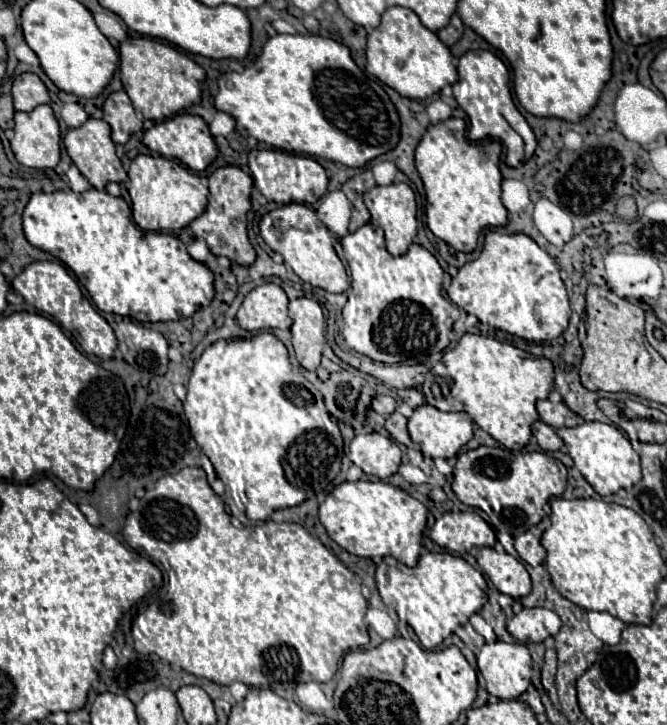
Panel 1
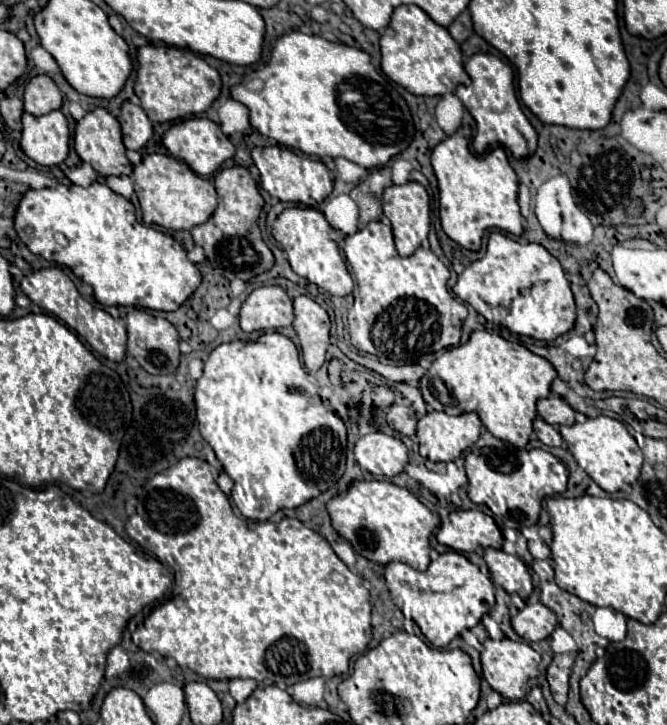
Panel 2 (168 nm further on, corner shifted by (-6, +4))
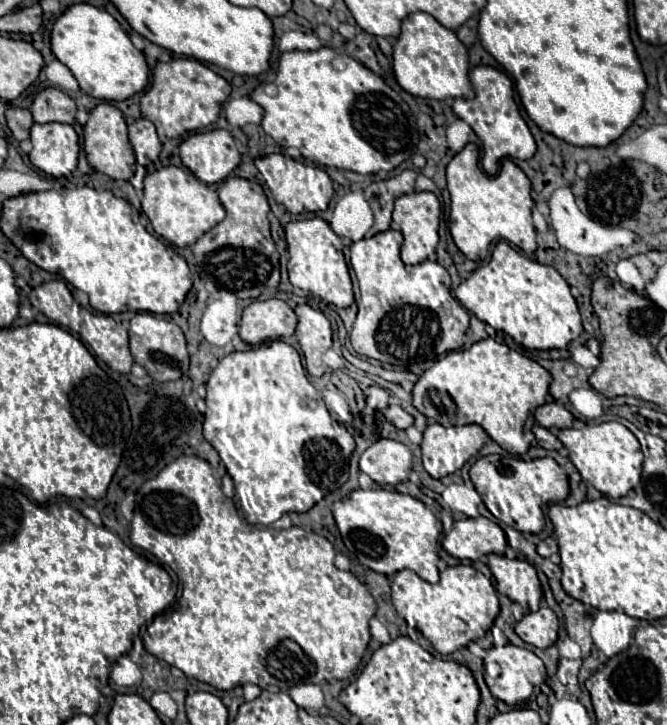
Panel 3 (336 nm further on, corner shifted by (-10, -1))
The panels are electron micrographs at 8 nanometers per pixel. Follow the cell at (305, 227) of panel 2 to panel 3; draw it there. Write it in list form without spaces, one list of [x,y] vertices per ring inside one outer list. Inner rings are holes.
[[[304,219],[304,221],[292,221],[284,227],[286,231],[286,243],[288,243],[288,275],[290,283],[294,287],[300,287],[302,291],[310,291],[318,297],[322,297],[328,303],[334,303],[336,307],[350,307],[354,303],[354,291],[352,291],[352,279],[350,271],[344,259],[344,245],[340,237],[332,231],[332,227],[324,219]]]

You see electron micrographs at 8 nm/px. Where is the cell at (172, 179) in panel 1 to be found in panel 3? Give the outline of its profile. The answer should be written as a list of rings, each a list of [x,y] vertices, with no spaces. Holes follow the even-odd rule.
[[[162,167],[144,177],[142,210],[150,219],[154,231],[176,247],[190,247],[210,227],[224,219],[224,207],[214,187],[196,179],[180,167]]]

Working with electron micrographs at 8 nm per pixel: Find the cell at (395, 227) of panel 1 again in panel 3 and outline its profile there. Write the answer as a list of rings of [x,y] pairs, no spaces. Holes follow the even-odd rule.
[[[420,191],[420,193],[398,197],[396,203],[394,203],[392,219],[394,219],[394,223],[398,223],[400,233],[404,235],[404,243],[402,243],[400,253],[402,253],[402,261],[406,265],[416,265],[416,263],[422,263],[426,259],[430,259],[430,261],[436,259],[438,225],[440,225],[440,203],[438,203],[434,193]]]

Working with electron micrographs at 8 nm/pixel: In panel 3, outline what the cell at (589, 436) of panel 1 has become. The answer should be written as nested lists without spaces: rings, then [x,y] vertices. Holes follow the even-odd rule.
[[[618,421],[584,424],[580,428],[558,431],[558,439],[570,451],[570,461],[580,471],[582,479],[594,485],[606,497],[624,497],[640,483],[642,475],[642,451],[638,439]]]

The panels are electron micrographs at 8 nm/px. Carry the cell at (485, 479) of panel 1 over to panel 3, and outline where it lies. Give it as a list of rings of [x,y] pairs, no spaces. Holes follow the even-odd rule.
[[[484,455],[470,467],[470,479],[488,511],[520,533],[540,533],[544,529],[544,503],[568,497],[568,475],[552,457],[524,461],[512,455]]]

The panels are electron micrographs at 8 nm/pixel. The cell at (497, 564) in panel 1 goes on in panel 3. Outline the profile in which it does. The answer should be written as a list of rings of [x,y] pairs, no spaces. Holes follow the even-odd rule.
[[[490,555],[488,567],[496,579],[496,589],[508,595],[514,603],[536,612],[540,607],[540,581],[536,569],[522,559],[508,559],[502,555]]]

